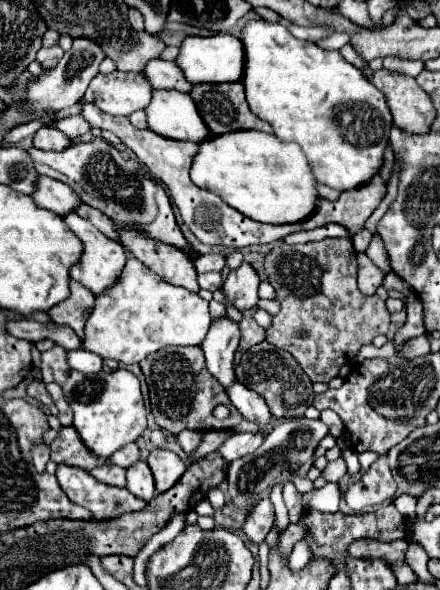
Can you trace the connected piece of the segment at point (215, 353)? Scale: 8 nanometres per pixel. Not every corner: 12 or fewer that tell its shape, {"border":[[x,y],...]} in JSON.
{"border":[[211,325],[201,349],[209,373],[225,389],[235,383],[239,325]]}

